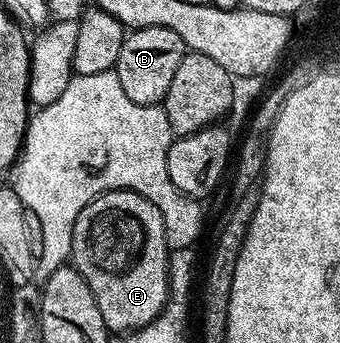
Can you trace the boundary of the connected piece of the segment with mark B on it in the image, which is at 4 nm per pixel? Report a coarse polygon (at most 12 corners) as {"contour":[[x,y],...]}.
{"contour":[[170,27],[131,30],[114,70],[139,105],[160,105],[185,52]]}

